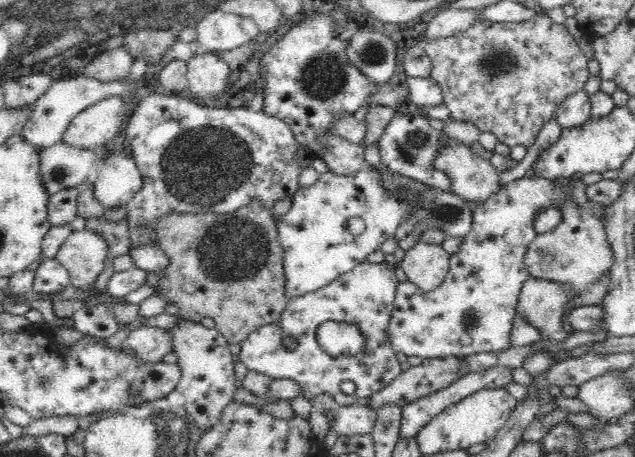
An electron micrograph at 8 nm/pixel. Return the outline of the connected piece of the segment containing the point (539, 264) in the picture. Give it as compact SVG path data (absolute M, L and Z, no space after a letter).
M567 201L560 208L562 218L550 233L536 236L525 253L529 276L569 284L572 299L590 283L610 271L613 263L612 247L607 239L604 223L589 208Z

